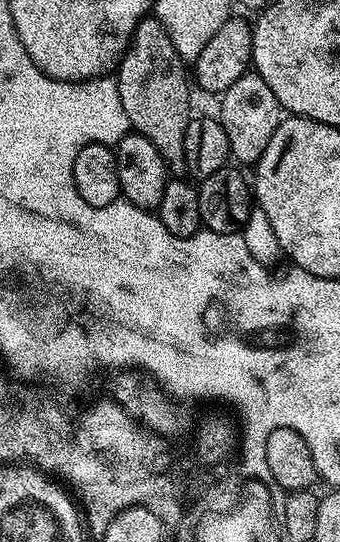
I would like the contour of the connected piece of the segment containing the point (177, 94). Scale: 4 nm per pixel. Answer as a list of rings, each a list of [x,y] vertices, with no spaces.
[[[149,16],[138,24],[130,48],[116,69],[120,100],[131,129],[156,146],[166,162],[167,171],[174,176],[186,172],[184,136],[192,119],[190,90],[182,67],[179,54],[162,24]]]

